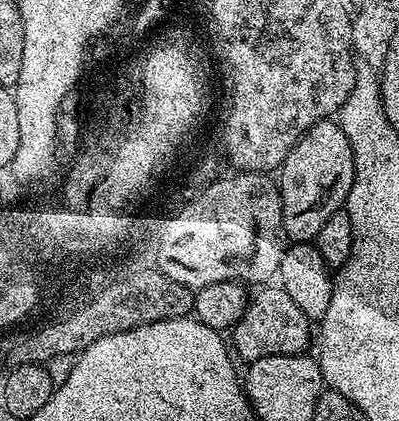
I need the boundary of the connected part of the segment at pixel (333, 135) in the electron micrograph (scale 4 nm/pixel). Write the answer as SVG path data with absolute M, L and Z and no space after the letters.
M334 120L317 122L315 126L308 128L308 132L300 136L292 152L288 152L288 156L282 161L276 181L282 197L282 223L287 239L291 243L313 243L320 228L324 228L325 222L328 221L328 216L345 207L346 197L354 183L354 153L348 136L344 136L344 128Z

